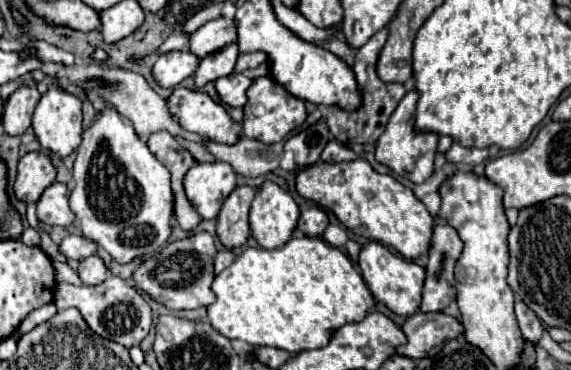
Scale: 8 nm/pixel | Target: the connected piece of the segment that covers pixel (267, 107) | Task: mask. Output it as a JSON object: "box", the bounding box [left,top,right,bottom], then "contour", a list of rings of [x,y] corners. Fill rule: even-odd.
{"box":[244,76,306,144],"contour":[[[260,76],[252,82],[252,86],[246,92],[248,102],[244,106],[244,136],[252,140],[260,140],[264,144],[280,142],[284,140],[294,128],[298,128],[306,120],[306,106],[304,100],[288,94],[284,86],[280,86],[272,76]]]}

